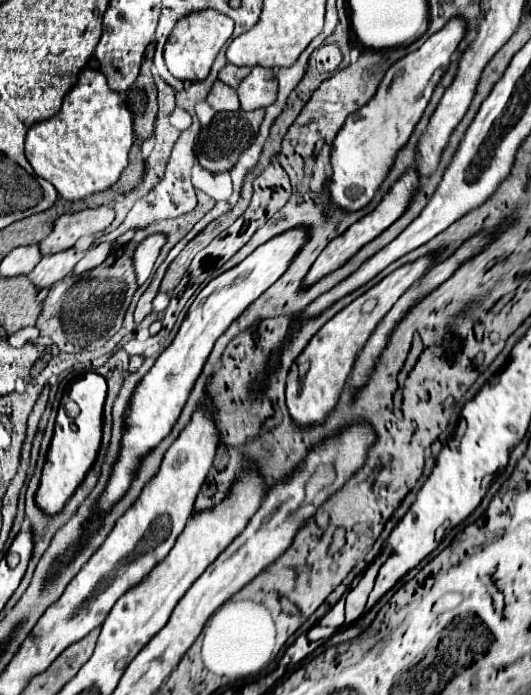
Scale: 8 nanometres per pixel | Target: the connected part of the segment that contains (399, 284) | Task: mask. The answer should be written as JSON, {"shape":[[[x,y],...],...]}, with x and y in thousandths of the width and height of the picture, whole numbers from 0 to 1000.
{"shape":[[[793,370],[778,378],[766,378],[751,387],[744,387],[736,396],[718,401],[710,410],[702,410],[695,419],[687,419],[680,427],[672,427],[661,439],[653,439],[646,447],[638,447],[627,459],[620,459],[605,476],[582,491],[582,496],[571,502],[571,508],[556,517],[540,537],[540,586],[556,609],[563,612],[586,612],[586,609],[608,609],[616,594],[631,586],[657,540],[669,525],[672,511],[687,499],[695,482],[702,482],[702,473],[714,468],[714,462],[733,450],[733,445],[748,436],[748,430],[789,401],[800,396],[800,390],[812,384],[812,370]]]}

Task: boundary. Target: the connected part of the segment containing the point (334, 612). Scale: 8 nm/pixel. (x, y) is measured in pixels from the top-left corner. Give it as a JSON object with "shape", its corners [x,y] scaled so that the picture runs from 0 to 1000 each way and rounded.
{"shape":[[[642,859],[623,879],[605,891],[608,899],[627,899],[627,902],[646,902],[646,873],[650,873],[650,859]]]}

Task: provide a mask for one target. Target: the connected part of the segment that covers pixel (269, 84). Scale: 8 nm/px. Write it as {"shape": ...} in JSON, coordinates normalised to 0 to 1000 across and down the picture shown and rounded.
{"shape":[[[476,96],[473,105],[450,119],[446,137],[458,160],[480,160],[510,151],[522,142],[522,114],[514,99]]]}

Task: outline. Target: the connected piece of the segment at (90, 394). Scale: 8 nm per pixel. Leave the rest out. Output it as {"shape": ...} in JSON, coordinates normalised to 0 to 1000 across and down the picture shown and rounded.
{"shape":[[[164,534],[145,540],[126,560],[130,563],[122,563],[115,571],[104,623],[85,658],[77,695],[66,709],[70,729],[77,732],[77,738],[92,744],[115,738],[122,724],[137,715],[141,704],[153,698],[168,672],[175,669],[190,637],[190,600],[194,600],[194,580],[202,568],[198,545],[175,534]]]}

